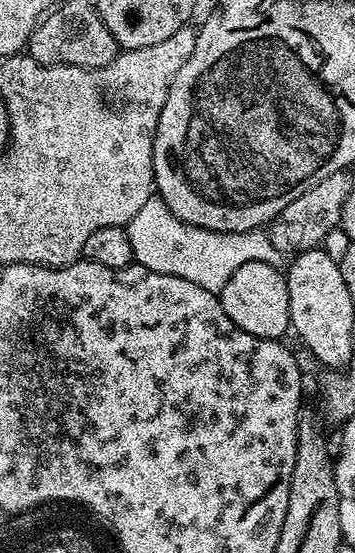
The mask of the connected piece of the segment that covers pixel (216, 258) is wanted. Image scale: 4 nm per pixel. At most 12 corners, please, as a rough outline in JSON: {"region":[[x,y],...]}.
{"region":[[158,195],[128,221],[135,264],[219,294],[242,263],[279,266],[267,232],[179,221]]}

